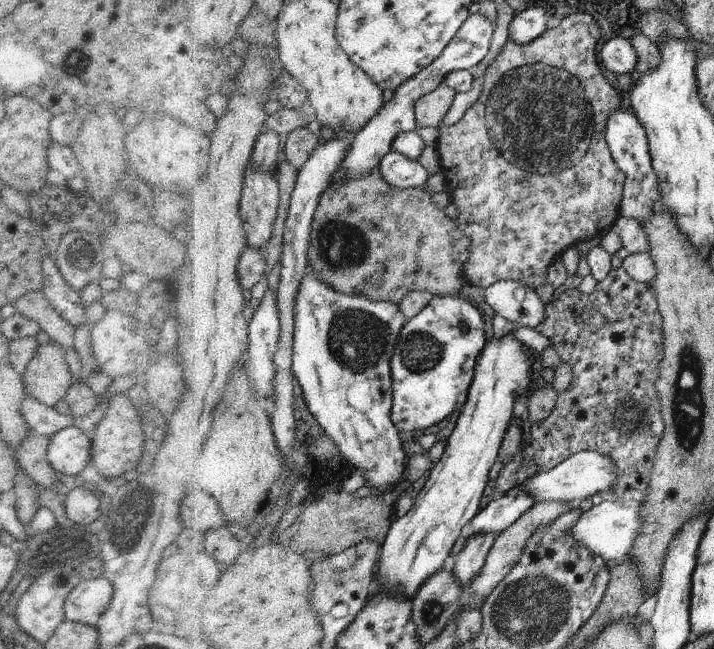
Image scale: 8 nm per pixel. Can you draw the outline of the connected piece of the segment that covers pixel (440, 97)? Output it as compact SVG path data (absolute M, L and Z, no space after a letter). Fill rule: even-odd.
M442 82L434 92L423 96L416 103L419 126L434 126L437 129L442 124L444 116L448 114L456 93L453 88Z

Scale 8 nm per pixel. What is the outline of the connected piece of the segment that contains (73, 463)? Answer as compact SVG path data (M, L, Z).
M70 424L50 437L47 460L54 471L79 476L90 462L91 451L91 435Z

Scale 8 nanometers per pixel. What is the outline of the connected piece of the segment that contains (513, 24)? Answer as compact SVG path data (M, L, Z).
M528 7L515 14L508 25L510 41L525 45L537 39L550 25L554 23L553 17L539 7Z

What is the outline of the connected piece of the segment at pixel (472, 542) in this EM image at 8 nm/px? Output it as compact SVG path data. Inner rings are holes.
M491 532L470 535L464 548L455 556L453 572L463 588L467 588L467 584L484 566L497 536L498 534Z

